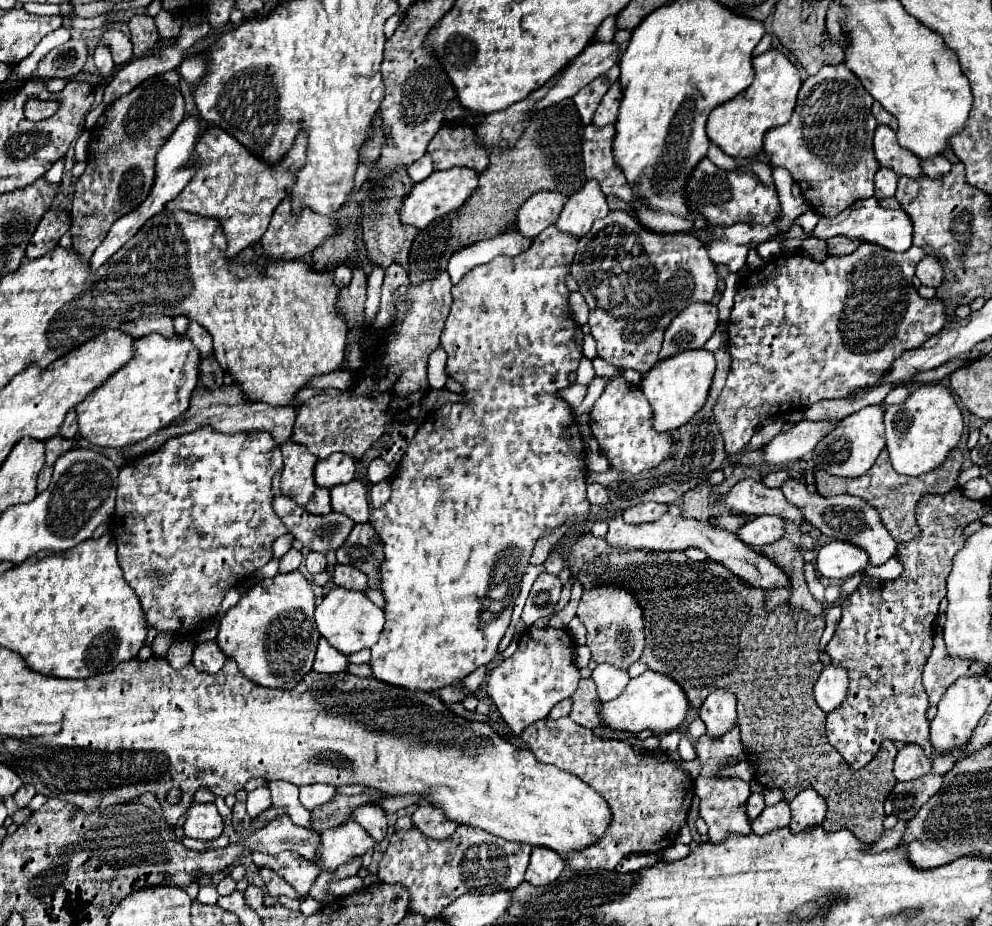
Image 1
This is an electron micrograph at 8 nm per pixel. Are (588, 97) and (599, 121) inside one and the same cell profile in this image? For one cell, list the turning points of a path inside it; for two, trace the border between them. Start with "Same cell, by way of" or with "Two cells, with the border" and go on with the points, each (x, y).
Two cells, with the border (592, 124), (600, 101), (608, 92), (608, 89), (619, 80)

